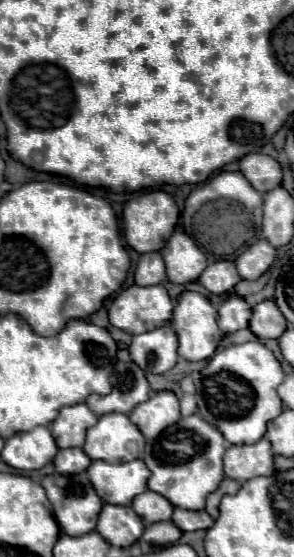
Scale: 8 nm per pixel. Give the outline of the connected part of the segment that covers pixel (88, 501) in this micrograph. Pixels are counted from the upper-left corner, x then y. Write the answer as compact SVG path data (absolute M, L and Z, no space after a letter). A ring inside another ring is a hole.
M52 474L52 476L44 476L42 486L46 490L46 496L52 504L52 512L54 518L58 520L60 528L64 534L70 536L78 536L78 534L88 534L90 530L96 528L98 522L98 514L102 510L102 500L98 498L94 486L88 480L88 474L74 474L74 476L62 476L62 474Z

